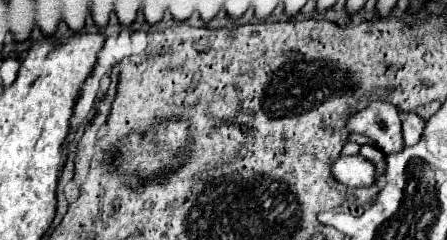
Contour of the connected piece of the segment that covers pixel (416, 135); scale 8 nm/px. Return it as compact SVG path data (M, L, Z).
M401 112L401 116L403 116L403 122L401 122L403 140L405 140L407 146L411 146L411 144L419 142L423 126L425 126L425 120L417 112Z

